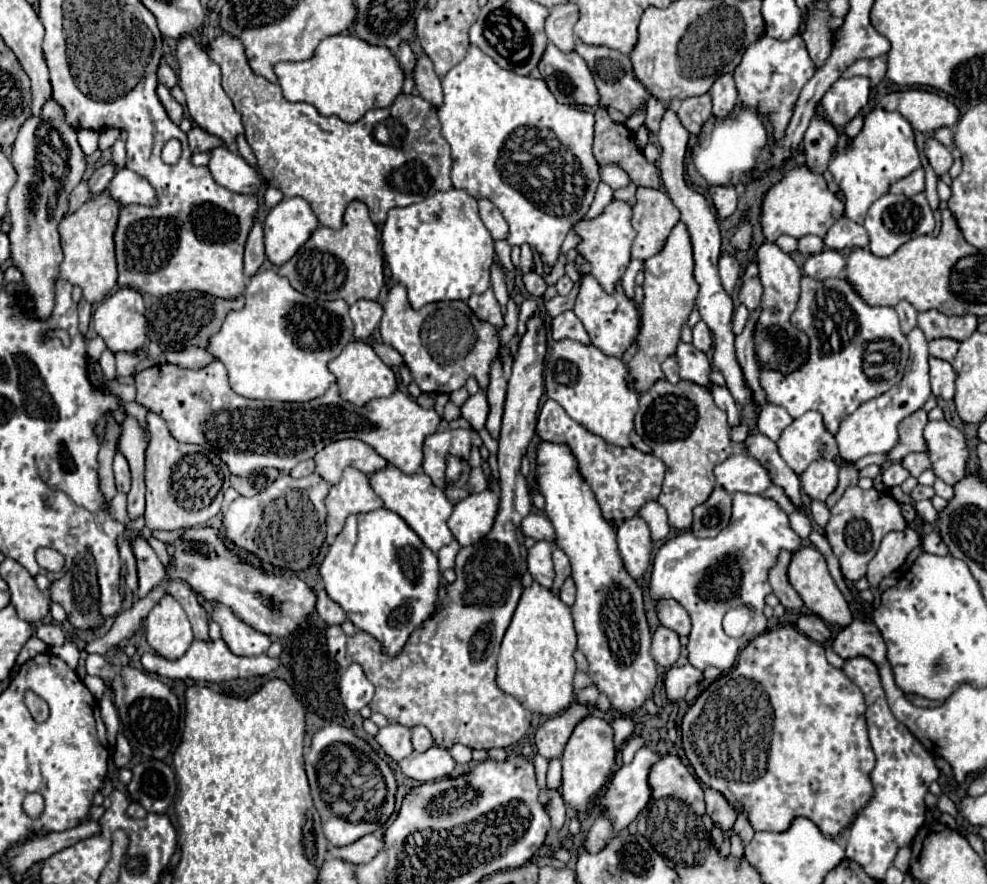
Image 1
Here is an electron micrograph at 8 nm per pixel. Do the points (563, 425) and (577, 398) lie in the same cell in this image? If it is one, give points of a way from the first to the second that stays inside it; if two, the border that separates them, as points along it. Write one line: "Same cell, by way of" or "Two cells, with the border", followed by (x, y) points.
Two cells, with the border (545, 398), (555, 400), (577, 424), (580, 424), (591, 434), (599, 436), (605, 442), (619, 448), (631, 446)

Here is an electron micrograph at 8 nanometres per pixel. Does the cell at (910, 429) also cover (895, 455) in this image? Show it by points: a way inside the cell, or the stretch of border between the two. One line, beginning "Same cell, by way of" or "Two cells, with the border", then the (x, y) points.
Same cell, by way of (909, 444)

